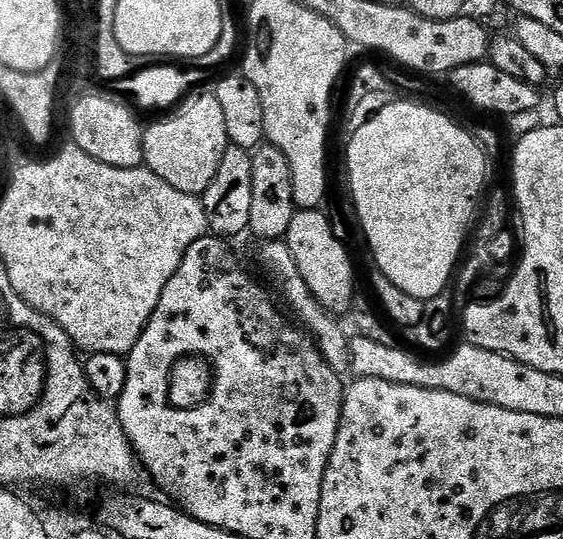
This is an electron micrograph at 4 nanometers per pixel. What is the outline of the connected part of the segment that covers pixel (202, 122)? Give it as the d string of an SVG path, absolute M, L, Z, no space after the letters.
M202 94L185 107L173 114L178 116L158 119L161 120L158 124L153 124L150 128L148 125L144 129L144 167L159 174L167 186L175 186L175 190L183 190L183 194L200 197L211 186L219 170L219 162L223 162L223 154L231 145L223 109L219 107L216 95Z

